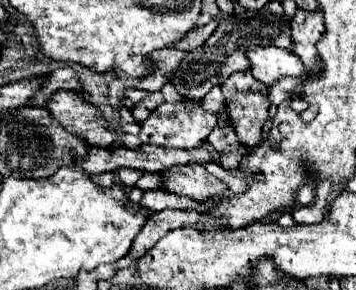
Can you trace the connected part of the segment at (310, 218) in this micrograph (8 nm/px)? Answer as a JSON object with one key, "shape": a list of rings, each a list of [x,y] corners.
{"shape":[[[322,181],[318,187],[326,187],[326,193],[318,193],[316,197],[316,203],[312,203],[310,207],[300,207],[292,213],[294,221],[296,223],[302,223],[302,225],[312,225],[312,223],[320,223],[324,219],[324,209],[326,209],[326,197],[328,193],[332,191],[332,183],[328,181]]]}

